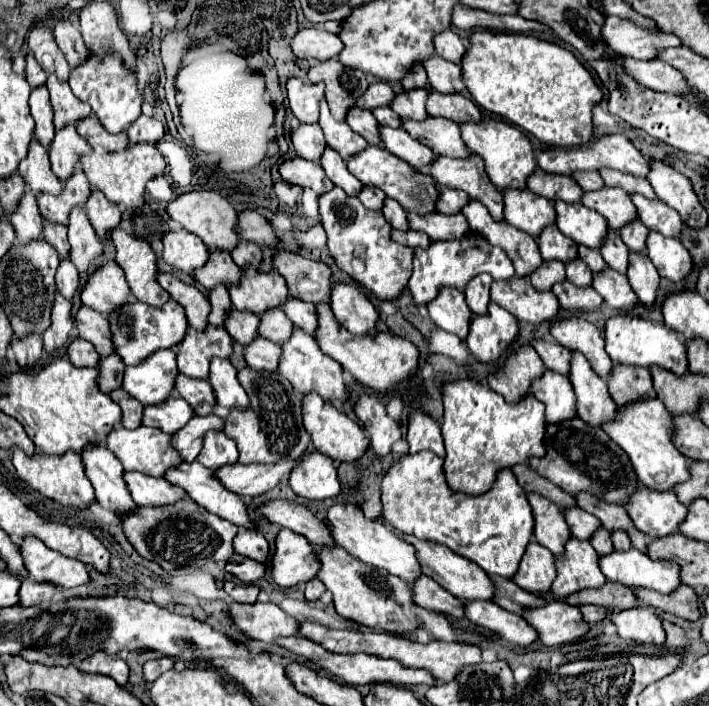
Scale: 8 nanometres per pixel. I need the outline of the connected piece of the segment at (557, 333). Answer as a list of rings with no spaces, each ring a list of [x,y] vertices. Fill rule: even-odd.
[[[567,317],[553,321],[549,331],[555,337],[555,341],[561,343],[563,347],[571,351],[581,351],[601,379],[609,377],[613,361],[605,351],[605,339],[601,331],[593,323],[581,317]]]

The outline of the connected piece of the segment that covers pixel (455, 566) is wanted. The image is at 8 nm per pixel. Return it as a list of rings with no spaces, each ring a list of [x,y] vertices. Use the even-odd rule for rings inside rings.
[[[399,535],[407,543],[417,549],[417,559],[421,563],[421,571],[435,579],[443,589],[447,589],[457,599],[485,599],[489,601],[493,595],[493,583],[477,563],[469,563],[469,559],[461,559],[461,555],[453,555],[449,547],[441,547],[439,543],[425,543],[425,539],[413,539],[411,535]]]

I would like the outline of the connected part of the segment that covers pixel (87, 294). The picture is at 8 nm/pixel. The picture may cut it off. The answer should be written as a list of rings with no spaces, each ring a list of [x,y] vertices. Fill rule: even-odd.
[[[103,259],[81,289],[83,305],[93,307],[99,313],[109,313],[121,307],[129,295],[131,289],[125,281],[125,275],[113,259]]]

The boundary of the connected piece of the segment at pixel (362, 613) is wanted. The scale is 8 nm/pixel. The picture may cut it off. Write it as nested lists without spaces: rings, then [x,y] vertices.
[[[317,547],[315,555],[321,563],[317,577],[325,583],[325,587],[333,593],[335,609],[339,615],[357,621],[361,625],[381,629],[387,633],[413,633],[419,625],[419,619],[413,613],[413,599],[411,599],[411,585],[389,575],[385,569],[377,569],[373,565],[365,565],[353,555],[349,555],[343,547]]]

